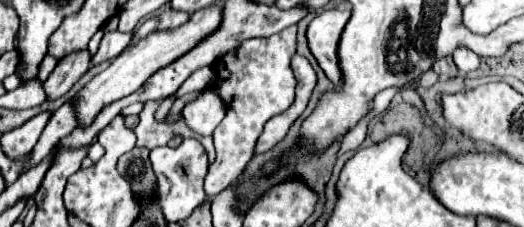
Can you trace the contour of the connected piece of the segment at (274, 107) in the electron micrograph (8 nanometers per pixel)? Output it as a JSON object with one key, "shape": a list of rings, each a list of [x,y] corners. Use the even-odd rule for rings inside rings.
{"shape":[[[289,26],[269,38],[245,40],[219,58],[217,84],[211,90],[223,100],[225,118],[213,132],[217,158],[209,166],[209,174],[205,176],[205,194],[209,198],[215,198],[241,174],[255,152],[255,144],[263,132],[265,122],[291,106],[291,100],[295,96],[295,76],[291,72],[295,36],[297,26]]]}

